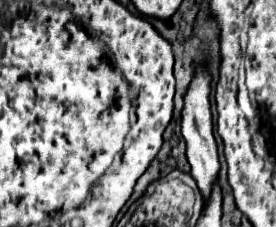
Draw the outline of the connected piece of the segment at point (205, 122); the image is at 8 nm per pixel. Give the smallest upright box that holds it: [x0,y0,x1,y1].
[182,68,220,204]

